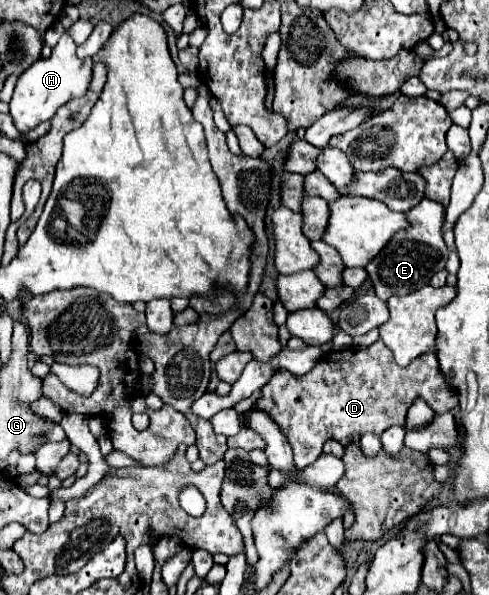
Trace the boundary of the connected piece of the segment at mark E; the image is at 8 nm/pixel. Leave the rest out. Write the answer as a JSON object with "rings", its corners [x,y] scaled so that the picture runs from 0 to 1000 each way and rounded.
{"rings":[[[869,333],[857,346],[832,356],[832,370],[840,373],[836,387],[812,390],[800,407],[783,417],[775,430],[767,430],[751,444],[755,467],[763,474],[767,494],[791,508],[800,497],[832,497],[877,477],[881,464],[910,450],[914,440],[914,410],[906,407],[906,373],[910,373],[910,346],[898,339],[881,339]]]}

